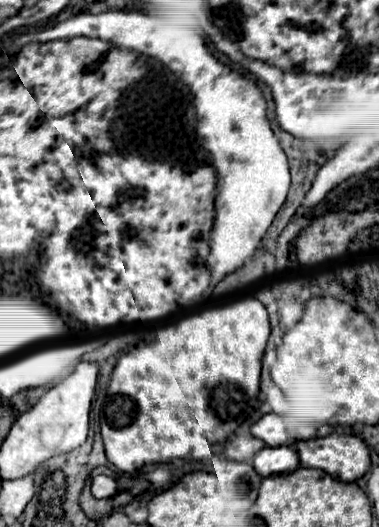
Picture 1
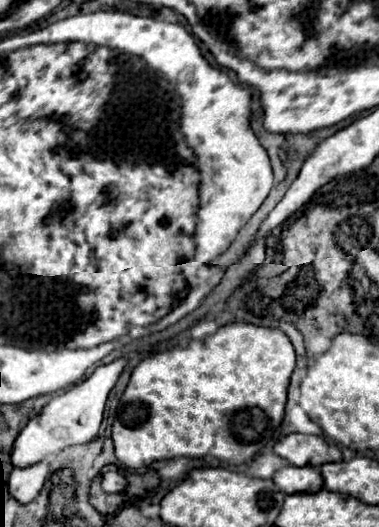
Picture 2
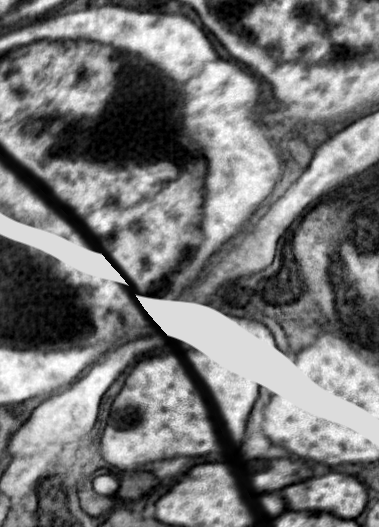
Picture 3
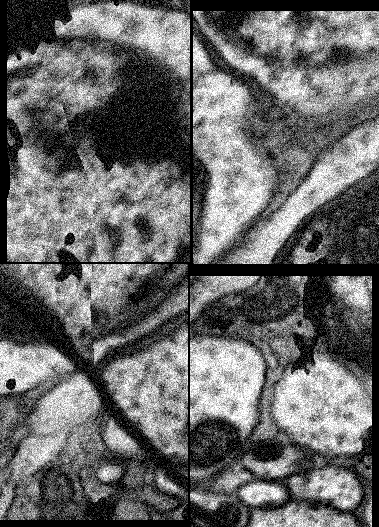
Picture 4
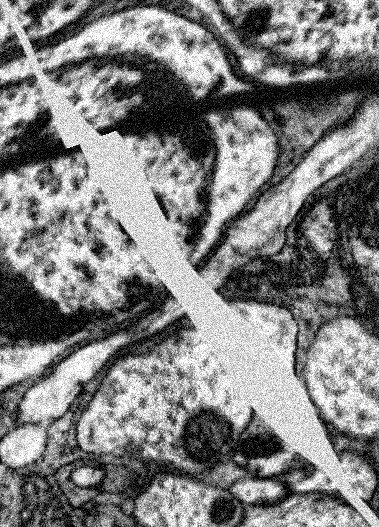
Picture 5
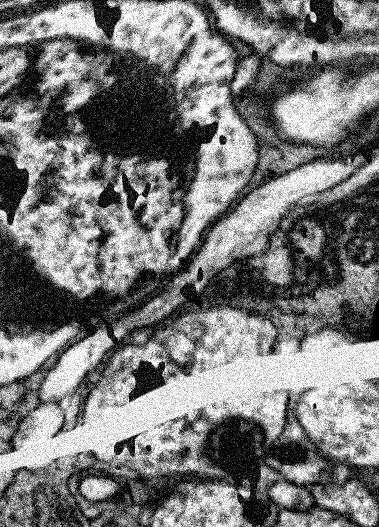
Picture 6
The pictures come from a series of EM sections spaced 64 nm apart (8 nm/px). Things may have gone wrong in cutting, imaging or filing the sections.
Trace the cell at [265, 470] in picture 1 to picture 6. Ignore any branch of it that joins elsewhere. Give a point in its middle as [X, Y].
[286, 496]

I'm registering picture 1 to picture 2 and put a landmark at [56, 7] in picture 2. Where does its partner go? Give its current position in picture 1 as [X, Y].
[66, 3]

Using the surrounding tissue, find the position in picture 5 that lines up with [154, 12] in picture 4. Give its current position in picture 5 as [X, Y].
[178, 22]

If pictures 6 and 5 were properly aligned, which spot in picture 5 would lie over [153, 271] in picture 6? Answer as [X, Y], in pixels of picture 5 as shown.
[147, 284]

